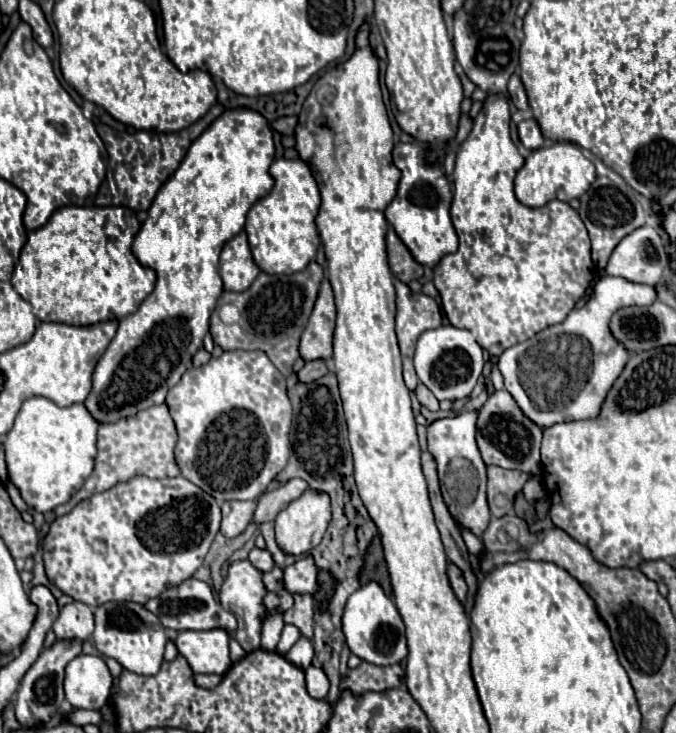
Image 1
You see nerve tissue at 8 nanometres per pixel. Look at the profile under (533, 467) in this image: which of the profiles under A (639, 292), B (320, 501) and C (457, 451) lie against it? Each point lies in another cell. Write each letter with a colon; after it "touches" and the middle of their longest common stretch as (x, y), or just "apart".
A: touches (521, 409)
B: apart
C: touches (476, 442)

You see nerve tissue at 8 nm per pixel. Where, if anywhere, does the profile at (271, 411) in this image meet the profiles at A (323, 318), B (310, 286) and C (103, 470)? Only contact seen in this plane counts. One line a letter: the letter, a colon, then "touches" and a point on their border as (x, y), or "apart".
A: apart
B: touches (264, 353)
C: touches (177, 437)

